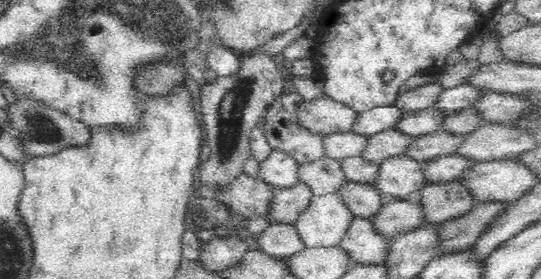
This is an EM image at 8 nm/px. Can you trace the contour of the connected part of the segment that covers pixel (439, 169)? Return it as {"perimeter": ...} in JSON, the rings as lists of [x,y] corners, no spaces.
{"perimeter":[[[458,153],[449,156],[440,156],[435,160],[424,161],[425,176],[432,184],[438,182],[452,182],[471,170],[478,161],[464,157]]]}

